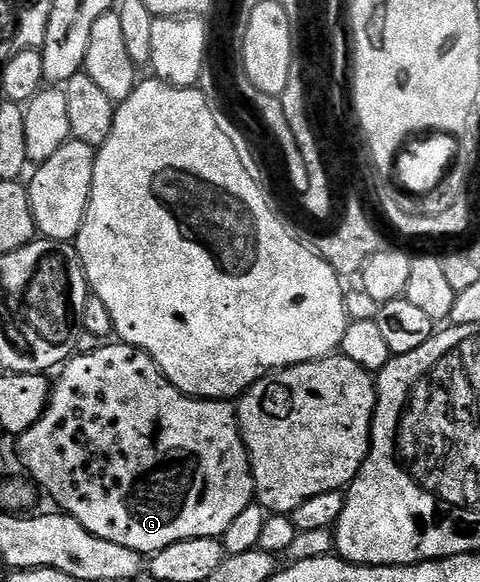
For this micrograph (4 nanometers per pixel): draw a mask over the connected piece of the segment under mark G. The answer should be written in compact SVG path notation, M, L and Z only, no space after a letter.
M126 344L100 345L97 352L75 354L58 371L59 379L54 379L51 387L51 400L47 409L25 433L18 435L19 458L28 470L30 481L40 491L43 490L56 502L62 513L76 518L93 536L101 536L101 540L113 540L113 544L125 544L125 548L133 548L139 554L150 556L159 550L169 548L169 544L177 544L181 540L194 538L222 539L225 528L233 524L233 519L252 505L255 498L255 481L251 475L251 461L239 434L237 410L230 401L212 400L210 398L192 398L190 394L182 394L172 382L163 375L159 366L144 350Z

